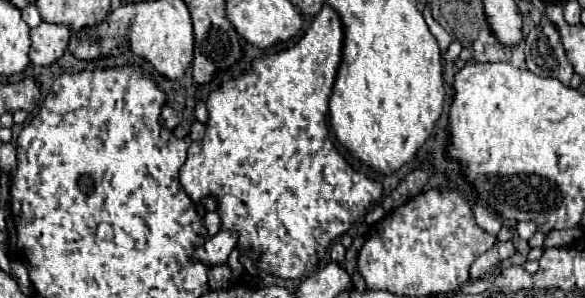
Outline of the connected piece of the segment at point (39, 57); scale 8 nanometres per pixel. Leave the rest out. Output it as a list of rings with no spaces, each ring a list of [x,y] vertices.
[[[41,23],[39,27],[31,29],[31,61],[33,65],[41,65],[41,67],[51,67],[57,63],[59,57],[63,57],[63,53],[69,47],[69,37],[71,31],[63,25],[53,25],[53,23]]]

